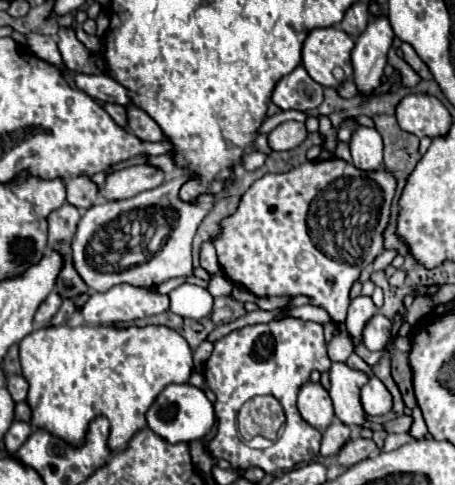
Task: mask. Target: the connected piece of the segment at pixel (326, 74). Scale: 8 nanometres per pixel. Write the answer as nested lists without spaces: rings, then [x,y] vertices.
[[[320,28],[312,30],[302,46],[302,66],[306,72],[322,86],[340,86],[332,76],[334,66],[342,66],[350,76],[350,52],[354,40],[340,28]]]

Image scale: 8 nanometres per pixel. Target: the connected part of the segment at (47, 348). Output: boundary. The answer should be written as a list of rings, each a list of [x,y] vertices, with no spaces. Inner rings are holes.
[[[66,324],[60,326],[52,326],[52,328],[36,328],[32,334],[28,334],[22,342],[20,342],[20,364],[22,364],[22,376],[26,378],[26,382],[30,384],[28,390],[28,406],[32,410],[32,424],[36,428],[42,428],[62,440],[66,440],[68,444],[74,446],[82,446],[86,442],[86,432],[88,432],[88,424],[98,418],[98,416],[106,416],[110,422],[110,436],[108,436],[108,448],[112,452],[126,448],[126,444],[130,442],[130,438],[134,436],[134,432],[142,430],[146,426],[146,412],[150,408],[150,404],[156,400],[156,396],[162,392],[164,386],[168,384],[184,384],[188,382],[190,374],[192,374],[192,350],[188,346],[188,342],[174,330],[166,328],[166,326],[146,326],[146,328],[110,328],[110,326],[78,326],[78,328],[68,328]]]

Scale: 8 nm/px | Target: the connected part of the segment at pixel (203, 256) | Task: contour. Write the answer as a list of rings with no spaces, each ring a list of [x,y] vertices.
[[[210,242],[202,244],[202,252],[200,252],[200,264],[202,268],[206,268],[212,276],[216,276],[216,272],[220,270],[220,264],[218,264],[218,256],[216,256],[216,250]]]

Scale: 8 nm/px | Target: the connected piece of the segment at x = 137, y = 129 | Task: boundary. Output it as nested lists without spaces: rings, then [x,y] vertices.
[[[134,104],[126,106],[126,118],[128,118],[128,130],[148,142],[162,142],[164,134],[160,130],[160,126],[140,108],[136,108]]]

